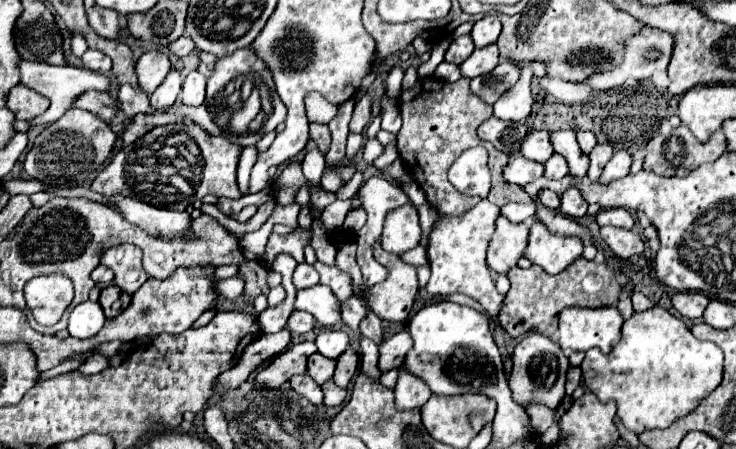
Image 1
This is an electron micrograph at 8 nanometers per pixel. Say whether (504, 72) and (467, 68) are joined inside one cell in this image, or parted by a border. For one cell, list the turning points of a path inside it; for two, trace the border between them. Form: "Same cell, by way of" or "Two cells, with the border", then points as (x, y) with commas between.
Two cells, with the border (471, 79), (489, 74), (502, 60)

